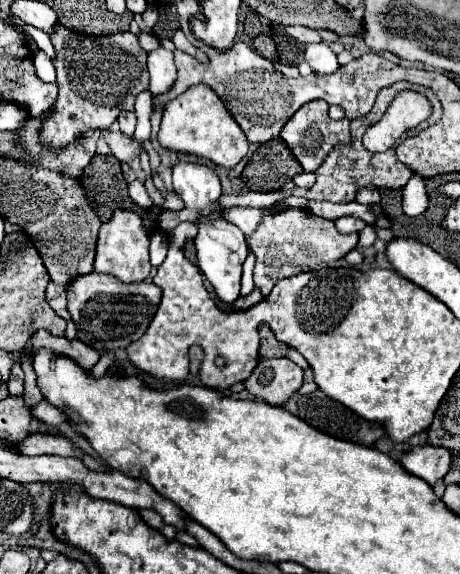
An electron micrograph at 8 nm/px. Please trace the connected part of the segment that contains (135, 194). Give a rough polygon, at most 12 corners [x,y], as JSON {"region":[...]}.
{"region":[[141,180],[129,184],[129,196],[141,208],[153,208],[153,202]]}

